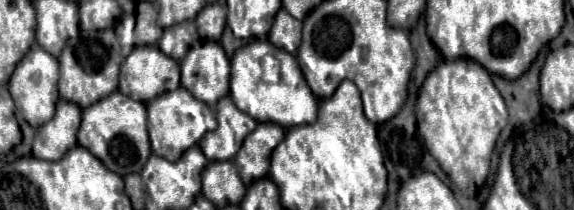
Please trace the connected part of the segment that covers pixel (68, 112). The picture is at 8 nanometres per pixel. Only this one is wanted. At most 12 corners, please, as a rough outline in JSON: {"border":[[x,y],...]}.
{"border":[[60,100],[32,154],[60,160],[74,148],[80,106]]}

